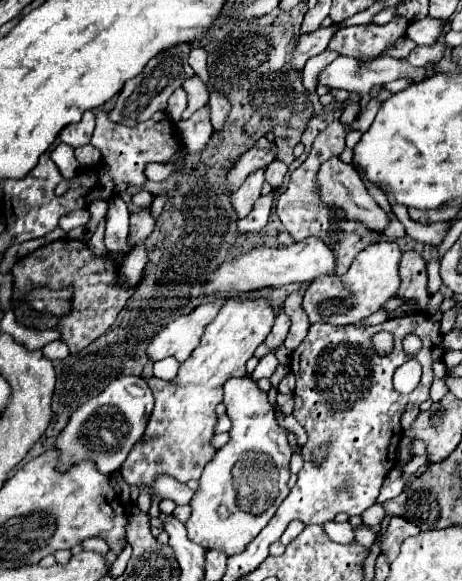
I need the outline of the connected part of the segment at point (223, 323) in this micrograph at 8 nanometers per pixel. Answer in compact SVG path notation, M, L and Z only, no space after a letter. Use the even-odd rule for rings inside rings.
M226 300L216 318L204 330L192 356L180 364L172 384L158 378L148 380L148 386L156 398L154 414L150 416L144 438L134 446L120 468L122 478L130 486L144 484L152 498L152 484L162 474L168 474L182 484L202 476L204 466L216 454L212 436L218 414L214 410L222 402L222 388L226 380L246 376L246 362L270 334L274 316L274 308L266 300Z

